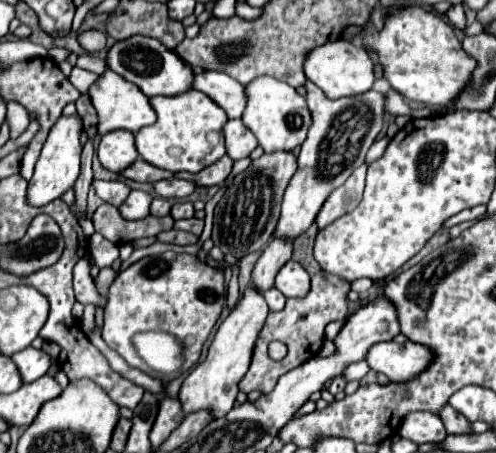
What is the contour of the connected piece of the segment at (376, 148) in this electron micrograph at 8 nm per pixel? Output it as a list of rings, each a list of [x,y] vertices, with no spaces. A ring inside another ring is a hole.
[[[387,136],[381,138],[380,140],[375,141],[368,150],[365,163],[367,165],[370,165],[370,155],[374,155],[374,161],[380,158],[380,156],[382,156],[383,153],[385,152],[389,142],[390,139]]]

